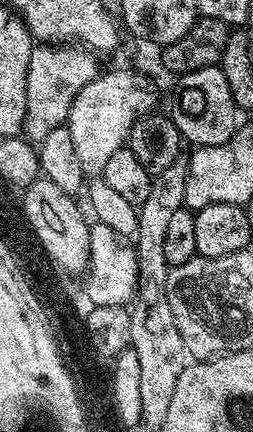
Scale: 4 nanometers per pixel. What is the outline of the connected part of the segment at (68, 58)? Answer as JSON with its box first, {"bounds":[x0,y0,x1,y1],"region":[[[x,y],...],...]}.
{"bounds":[21,44,100,140],"region":[[[38,44],[28,60],[26,77],[26,118],[21,129],[30,140],[41,140],[52,128],[69,119],[78,93],[100,73],[99,55],[81,44]]]}

